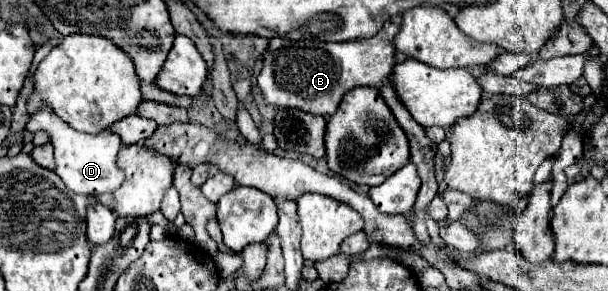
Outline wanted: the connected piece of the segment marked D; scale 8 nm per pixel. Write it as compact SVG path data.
M46 107L28 121L26 129L32 133L38 129L50 133L54 145L54 157L56 157L56 173L60 175L60 179L66 183L70 191L80 195L102 195L102 193L114 193L118 185L124 183L124 173L116 165L116 157L122 141L118 141L118 137L110 133L110 129L98 135L78 133L70 129L70 125L64 125L64 121L58 121L58 117L54 117L54 113Z

